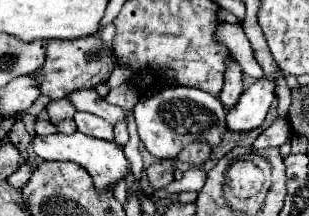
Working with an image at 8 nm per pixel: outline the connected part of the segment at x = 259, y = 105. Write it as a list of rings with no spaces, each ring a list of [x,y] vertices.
[[[263,76],[259,82],[251,84],[235,104],[237,108],[229,110],[227,126],[229,130],[253,130],[263,124],[273,100],[275,100],[277,82],[273,76]]]

